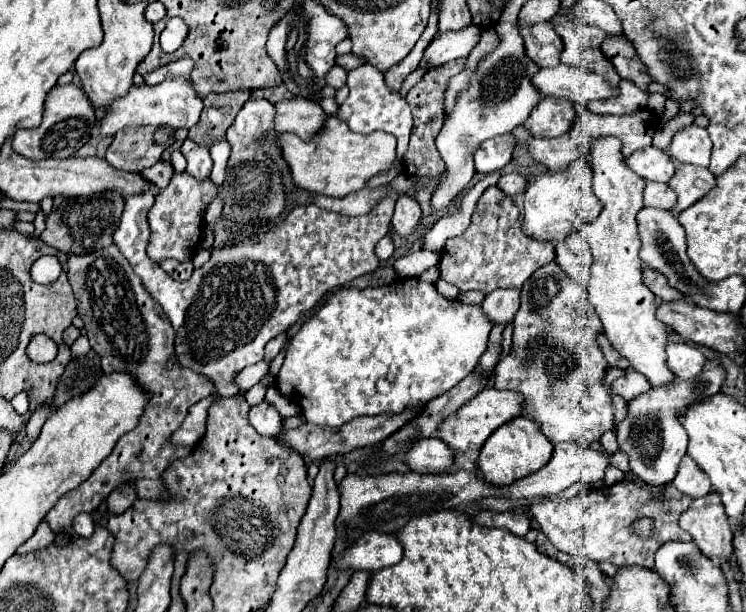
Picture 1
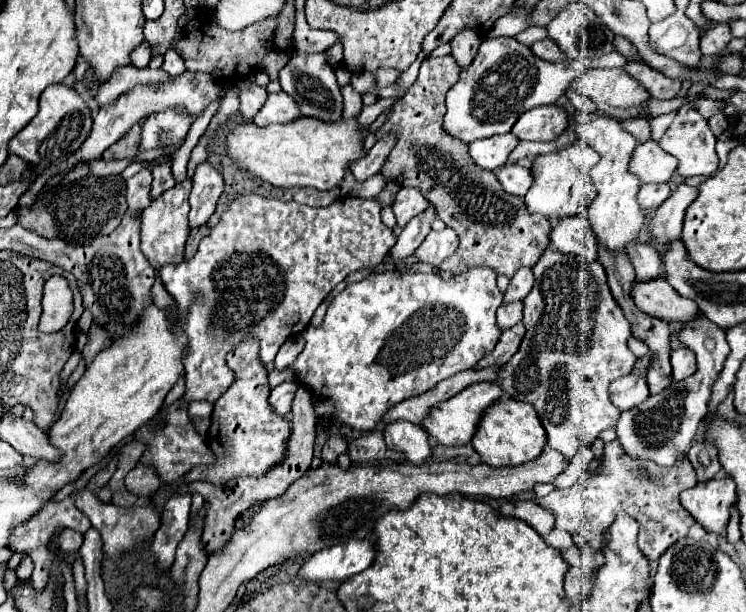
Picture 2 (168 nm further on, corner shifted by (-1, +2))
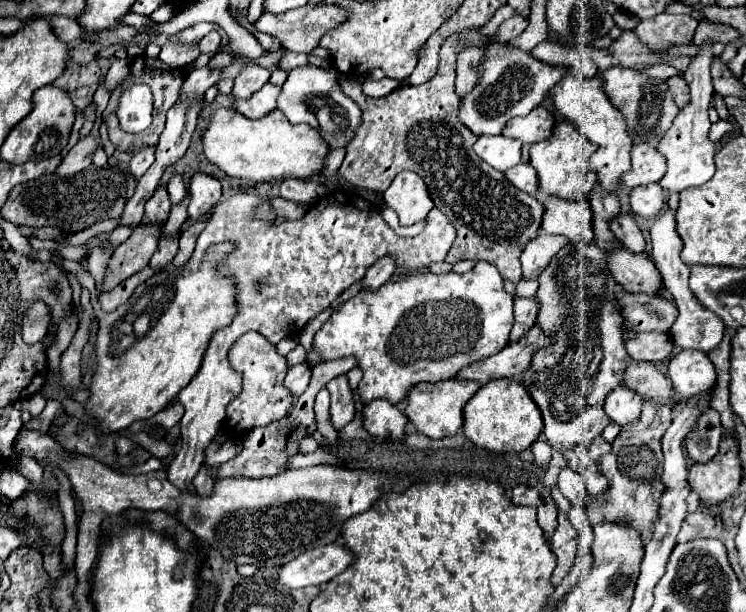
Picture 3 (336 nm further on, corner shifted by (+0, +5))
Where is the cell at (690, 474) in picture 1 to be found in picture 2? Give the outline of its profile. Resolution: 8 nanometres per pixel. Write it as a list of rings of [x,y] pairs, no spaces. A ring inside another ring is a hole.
[[[694,442],[686,456],[696,470],[698,480],[710,480],[722,470],[718,462],[718,448],[712,442]]]

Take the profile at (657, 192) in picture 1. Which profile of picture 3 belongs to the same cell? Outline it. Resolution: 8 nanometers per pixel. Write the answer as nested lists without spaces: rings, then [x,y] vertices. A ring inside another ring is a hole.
[[[659,183],[635,187],[631,189],[629,197],[631,197],[631,209],[643,217],[657,215],[665,205],[665,193],[661,191]]]

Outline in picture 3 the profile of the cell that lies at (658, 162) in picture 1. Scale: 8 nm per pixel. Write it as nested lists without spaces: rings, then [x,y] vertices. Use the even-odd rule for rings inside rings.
[[[639,143],[631,149],[631,171],[621,177],[621,183],[629,189],[639,185],[657,183],[665,175],[665,157],[647,143]]]

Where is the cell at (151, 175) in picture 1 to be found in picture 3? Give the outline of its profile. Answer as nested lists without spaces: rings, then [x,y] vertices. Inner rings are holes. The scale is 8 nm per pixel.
[[[163,185],[157,187],[157,191],[153,193],[153,197],[147,201],[145,205],[145,217],[143,217],[143,223],[165,223],[167,221],[167,215],[169,215],[169,209],[171,209],[171,201],[169,201],[169,193]]]

